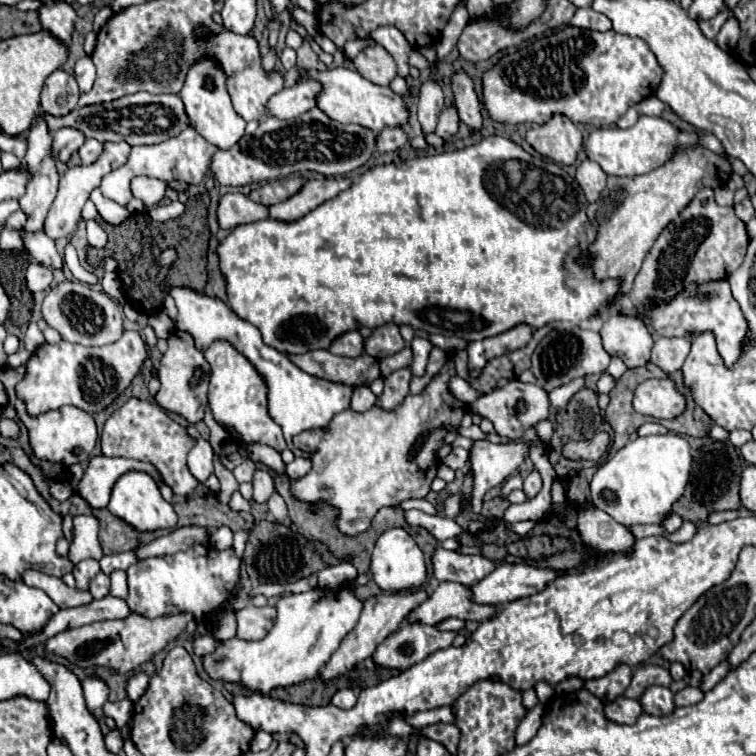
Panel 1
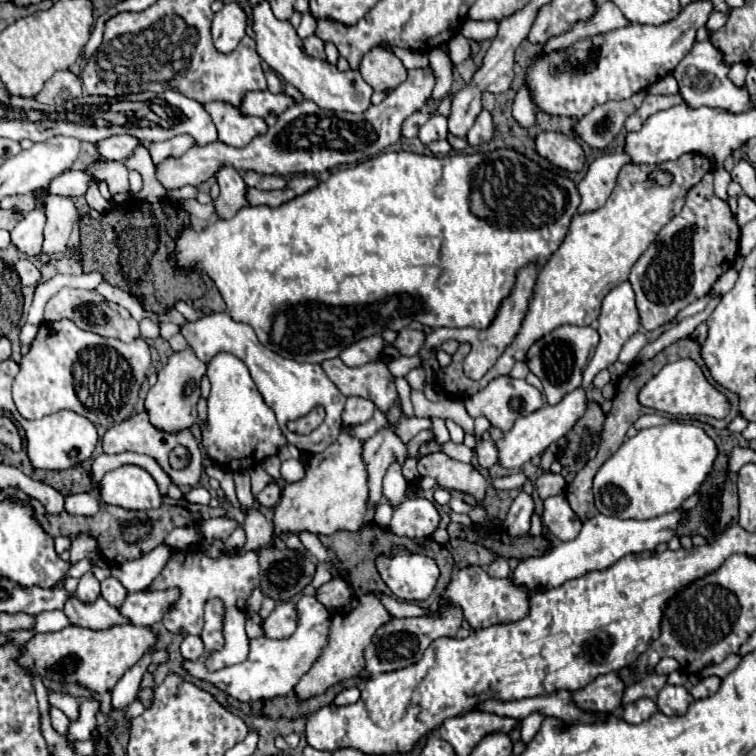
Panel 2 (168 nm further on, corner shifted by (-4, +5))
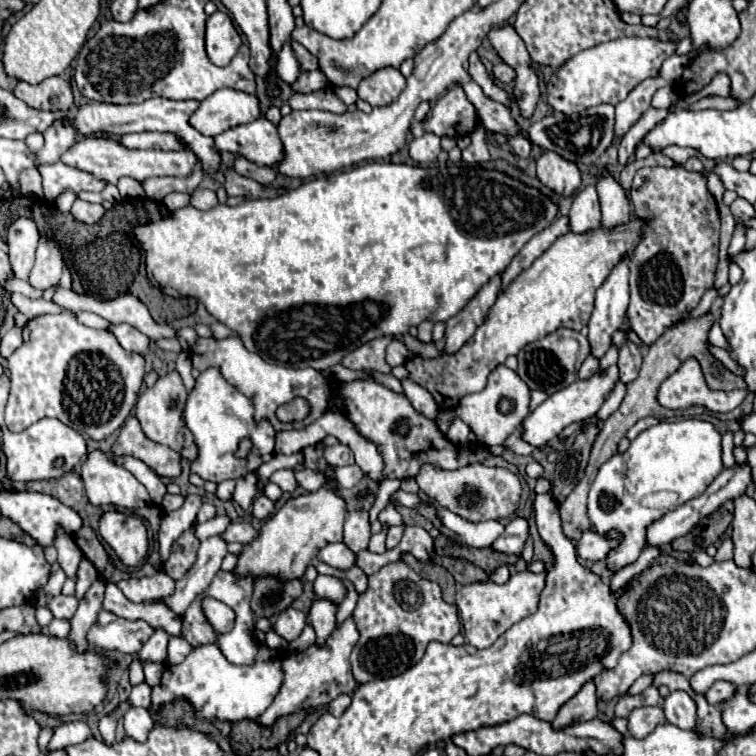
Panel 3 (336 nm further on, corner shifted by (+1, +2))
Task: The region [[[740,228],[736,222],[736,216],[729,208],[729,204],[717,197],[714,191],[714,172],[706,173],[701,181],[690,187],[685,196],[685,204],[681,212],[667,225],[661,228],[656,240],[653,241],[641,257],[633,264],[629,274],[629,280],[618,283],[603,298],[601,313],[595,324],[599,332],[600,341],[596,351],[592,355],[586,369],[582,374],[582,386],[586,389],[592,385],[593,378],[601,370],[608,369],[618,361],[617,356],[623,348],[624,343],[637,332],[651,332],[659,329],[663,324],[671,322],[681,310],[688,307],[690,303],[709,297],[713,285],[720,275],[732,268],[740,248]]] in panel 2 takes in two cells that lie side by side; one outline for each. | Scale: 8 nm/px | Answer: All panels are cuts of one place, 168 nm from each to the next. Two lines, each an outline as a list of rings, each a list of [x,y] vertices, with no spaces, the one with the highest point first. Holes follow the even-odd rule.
[[[714,172],[706,173],[697,185],[690,187],[687,191],[681,212],[661,228],[656,240],[633,264],[628,281],[631,282],[636,295],[636,309],[641,331],[657,330],[663,324],[675,319],[676,315],[690,303],[704,296],[709,297],[710,291],[720,275],[732,268],[735,263],[740,248],[740,236],[736,216],[733,215],[729,204],[715,194]]]
[[[627,280],[623,283],[618,283],[616,287],[613,287],[613,289],[605,295],[595,328],[596,331],[599,332],[600,341],[582,374],[582,386],[585,389],[592,385],[593,378],[597,373],[600,373],[601,370],[608,369],[615,361],[618,361],[617,356],[623,348],[624,343],[626,343],[632,335],[636,335],[637,332],[641,331],[639,315],[636,309],[636,295],[635,292],[633,292],[631,282]]]

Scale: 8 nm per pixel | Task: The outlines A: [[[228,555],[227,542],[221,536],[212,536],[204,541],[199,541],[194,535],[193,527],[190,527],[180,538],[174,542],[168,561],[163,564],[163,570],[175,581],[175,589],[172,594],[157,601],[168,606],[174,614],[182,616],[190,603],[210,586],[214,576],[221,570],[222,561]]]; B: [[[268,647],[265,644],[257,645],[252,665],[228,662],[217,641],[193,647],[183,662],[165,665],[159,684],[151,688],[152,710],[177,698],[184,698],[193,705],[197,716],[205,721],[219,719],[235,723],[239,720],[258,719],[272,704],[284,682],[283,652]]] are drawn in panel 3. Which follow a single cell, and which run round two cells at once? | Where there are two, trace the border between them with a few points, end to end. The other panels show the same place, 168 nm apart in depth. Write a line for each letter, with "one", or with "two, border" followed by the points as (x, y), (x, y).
A: two, border (201, 541), (197, 547), (196, 558), (193, 564), (175, 581)
B: one

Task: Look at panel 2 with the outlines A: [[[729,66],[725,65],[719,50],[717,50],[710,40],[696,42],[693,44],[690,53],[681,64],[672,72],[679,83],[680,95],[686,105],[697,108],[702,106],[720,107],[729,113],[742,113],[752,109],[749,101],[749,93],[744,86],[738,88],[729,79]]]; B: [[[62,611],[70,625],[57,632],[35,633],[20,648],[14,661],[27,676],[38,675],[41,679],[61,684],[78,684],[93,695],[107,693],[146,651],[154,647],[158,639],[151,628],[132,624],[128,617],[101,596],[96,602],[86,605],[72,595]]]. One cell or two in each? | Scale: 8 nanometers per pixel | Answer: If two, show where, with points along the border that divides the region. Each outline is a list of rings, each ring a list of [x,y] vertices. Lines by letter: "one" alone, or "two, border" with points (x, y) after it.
A: one
B: two, border (70, 624), (92, 630), (107, 629), (111, 626), (123, 625), (125, 623), (131, 624)

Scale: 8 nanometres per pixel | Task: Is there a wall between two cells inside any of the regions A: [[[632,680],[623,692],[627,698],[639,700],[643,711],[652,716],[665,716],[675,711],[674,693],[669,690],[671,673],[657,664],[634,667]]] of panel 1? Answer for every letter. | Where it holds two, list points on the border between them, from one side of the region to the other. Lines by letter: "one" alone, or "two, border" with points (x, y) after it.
A: two, border (667, 687), (660, 684), (651, 684), (641, 693), (639, 699)

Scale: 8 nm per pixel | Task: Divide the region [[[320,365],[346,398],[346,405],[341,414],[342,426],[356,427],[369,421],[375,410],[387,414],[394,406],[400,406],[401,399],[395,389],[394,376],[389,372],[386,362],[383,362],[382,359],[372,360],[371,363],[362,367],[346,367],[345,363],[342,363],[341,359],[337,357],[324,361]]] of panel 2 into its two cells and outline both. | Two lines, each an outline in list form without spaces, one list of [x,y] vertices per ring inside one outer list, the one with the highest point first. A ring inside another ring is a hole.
[[[337,357],[320,365],[345,398],[369,399],[383,414],[389,413],[394,406],[400,406],[394,376],[382,359],[372,360],[362,367],[346,367]]]
[[[346,398],[346,405],[341,414],[342,426],[352,428],[361,425],[373,417],[375,410],[374,403],[369,399]]]

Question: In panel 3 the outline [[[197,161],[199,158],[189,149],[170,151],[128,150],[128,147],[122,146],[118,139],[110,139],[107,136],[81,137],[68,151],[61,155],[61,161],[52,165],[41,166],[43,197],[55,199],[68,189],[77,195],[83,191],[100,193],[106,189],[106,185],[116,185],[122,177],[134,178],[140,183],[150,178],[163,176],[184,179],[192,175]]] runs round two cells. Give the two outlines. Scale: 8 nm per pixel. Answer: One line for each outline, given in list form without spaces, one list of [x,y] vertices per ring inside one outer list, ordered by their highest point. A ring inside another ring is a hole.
[[[89,136],[78,138],[77,142],[61,155],[61,161],[64,162],[64,165],[86,170],[86,172],[93,174],[93,177],[116,185],[122,177],[134,178],[140,183],[150,178],[163,176],[188,178],[194,172],[194,167],[199,158],[189,149],[170,151],[154,149],[128,150],[128,147],[122,146],[118,139],[110,139],[107,136]]]
[[[62,161],[41,166],[40,171],[45,199],[55,199],[68,189],[74,191],[77,195],[83,191],[100,193],[106,189],[106,185],[109,185],[109,182],[93,177],[93,174],[86,172],[86,170],[64,165]]]

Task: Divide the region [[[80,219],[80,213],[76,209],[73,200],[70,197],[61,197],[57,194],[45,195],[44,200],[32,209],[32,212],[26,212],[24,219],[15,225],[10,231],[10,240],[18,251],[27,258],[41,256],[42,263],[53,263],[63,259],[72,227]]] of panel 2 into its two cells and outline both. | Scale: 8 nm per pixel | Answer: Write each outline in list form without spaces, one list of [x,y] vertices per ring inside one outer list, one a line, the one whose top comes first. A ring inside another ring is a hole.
[[[57,194],[45,195],[40,205],[46,217],[41,262],[55,264],[67,251],[72,227],[80,219],[80,213],[70,197]]]
[[[37,204],[32,212],[26,212],[24,219],[10,231],[11,243],[23,255],[27,255],[27,258],[39,255],[44,241],[45,223],[44,212],[42,212],[41,205]]]

